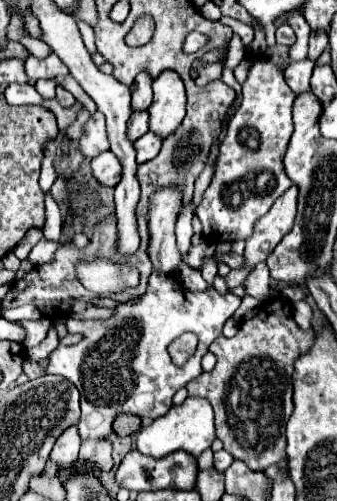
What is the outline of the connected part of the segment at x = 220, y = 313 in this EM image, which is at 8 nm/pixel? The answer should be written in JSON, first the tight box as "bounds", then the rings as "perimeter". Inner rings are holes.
{"bounds":[23,186,241,438],"perimeter":[[[165,186],[157,192],[153,192],[149,198],[149,248],[147,248],[147,252],[153,262],[153,274],[149,278],[149,290],[145,292],[145,296],[141,296],[133,304],[117,304],[113,316],[107,320],[69,318],[67,320],[69,332],[83,334],[83,340],[73,346],[57,346],[49,354],[45,368],[41,368],[31,358],[23,360],[23,370],[29,378],[39,378],[45,374],[59,374],[77,386],[77,390],[81,392],[81,420],[77,424],[81,438],[113,438],[115,432],[113,432],[111,424],[119,412],[131,412],[140,418],[148,417],[152,420],[165,416],[169,412],[169,408],[173,406],[173,402],[171,402],[173,394],[181,386],[185,386],[191,378],[197,378],[203,372],[201,370],[203,354],[207,354],[211,342],[221,336],[223,324],[233,316],[233,312],[241,304],[241,298],[233,296],[231,292],[219,294],[213,286],[209,286],[205,292],[189,292],[185,286],[181,288],[181,282],[175,276],[175,270],[181,264],[181,252],[177,250],[177,242],[175,242],[175,222],[181,212],[181,206],[183,206],[181,186]],[[183,332],[197,334],[199,346],[197,346],[195,354],[183,366],[177,366],[177,364],[173,364],[173,360],[167,352],[167,346]]]}

